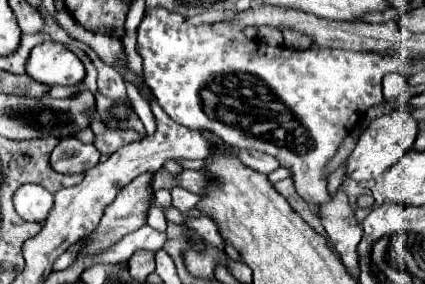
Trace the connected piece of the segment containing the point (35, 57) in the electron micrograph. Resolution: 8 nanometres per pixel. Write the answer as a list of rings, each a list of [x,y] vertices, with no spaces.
[[[44,42],[32,48],[26,62],[26,74],[48,86],[74,86],[86,76],[84,66],[76,54],[56,42]]]

